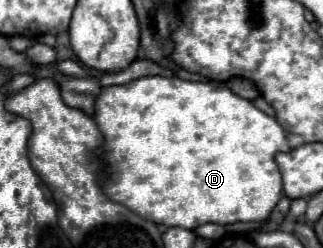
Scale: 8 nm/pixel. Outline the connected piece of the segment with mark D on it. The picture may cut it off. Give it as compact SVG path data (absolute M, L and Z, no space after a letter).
M146 76L146 78L132 80L132 84L108 86L96 98L94 120L100 128L100 132L104 134L104 146L98 150L106 164L106 170L108 170L108 180L104 182L104 192L110 200L124 204L126 208L130 208L144 220L152 220L152 222L164 224L164 226L180 226L180 228L188 228L188 230L196 230L198 226L202 226L206 222L214 222L214 224L222 224L222 226L234 224L234 222L262 222L270 216L272 208L278 204L278 200L282 196L282 178L280 178L280 170L274 162L274 156L278 152L290 152L284 128L278 124L276 118L258 110L250 100L234 94L224 82L192 82L192 80L166 78L166 76Z

